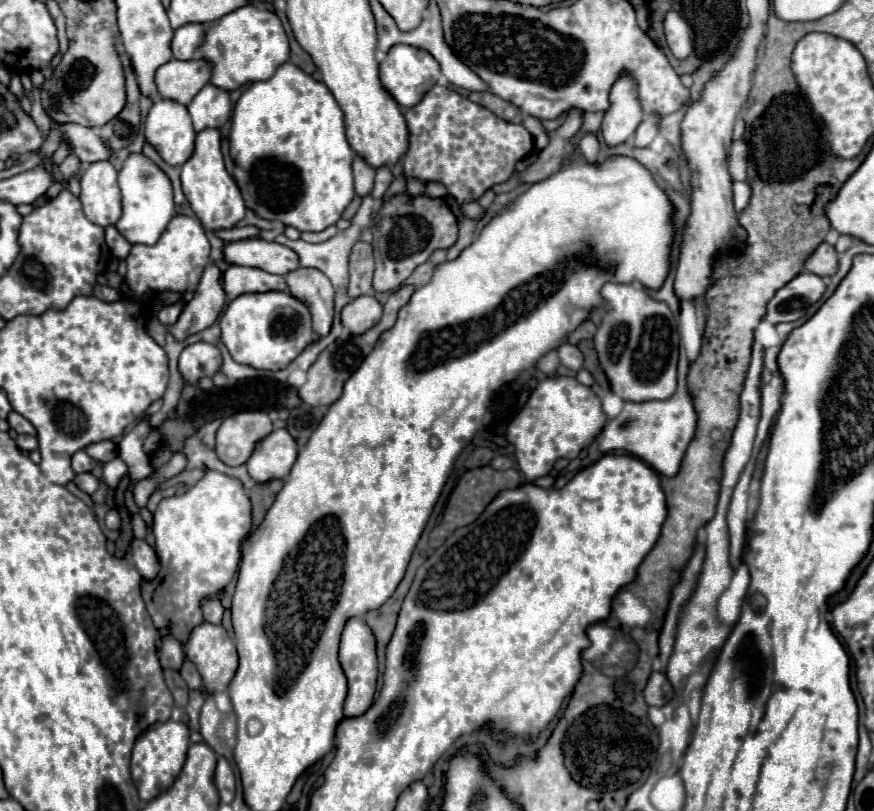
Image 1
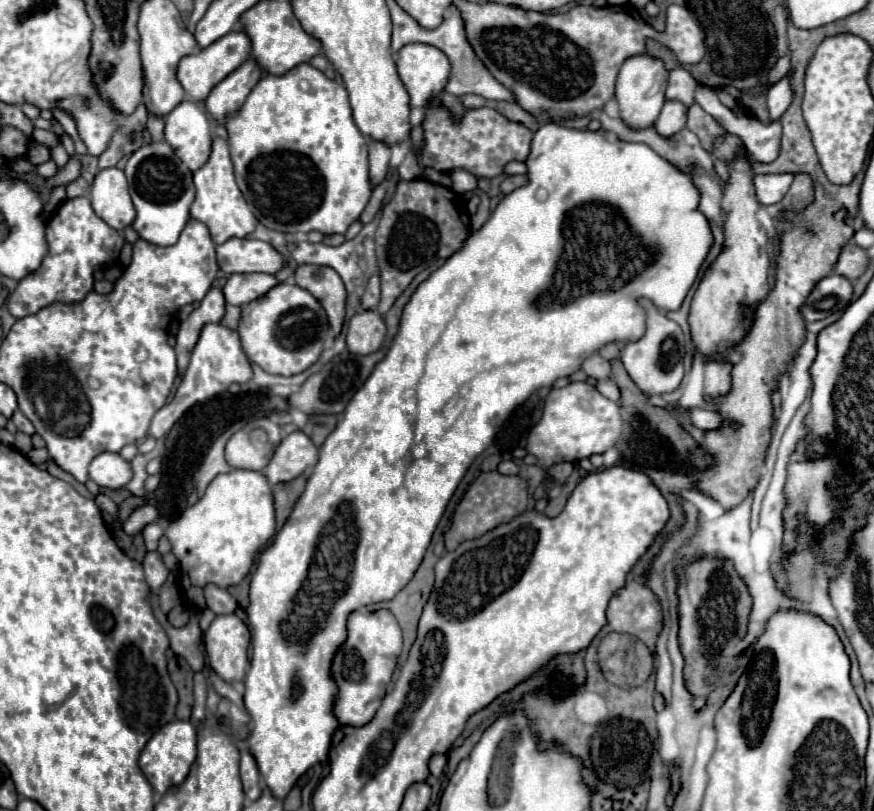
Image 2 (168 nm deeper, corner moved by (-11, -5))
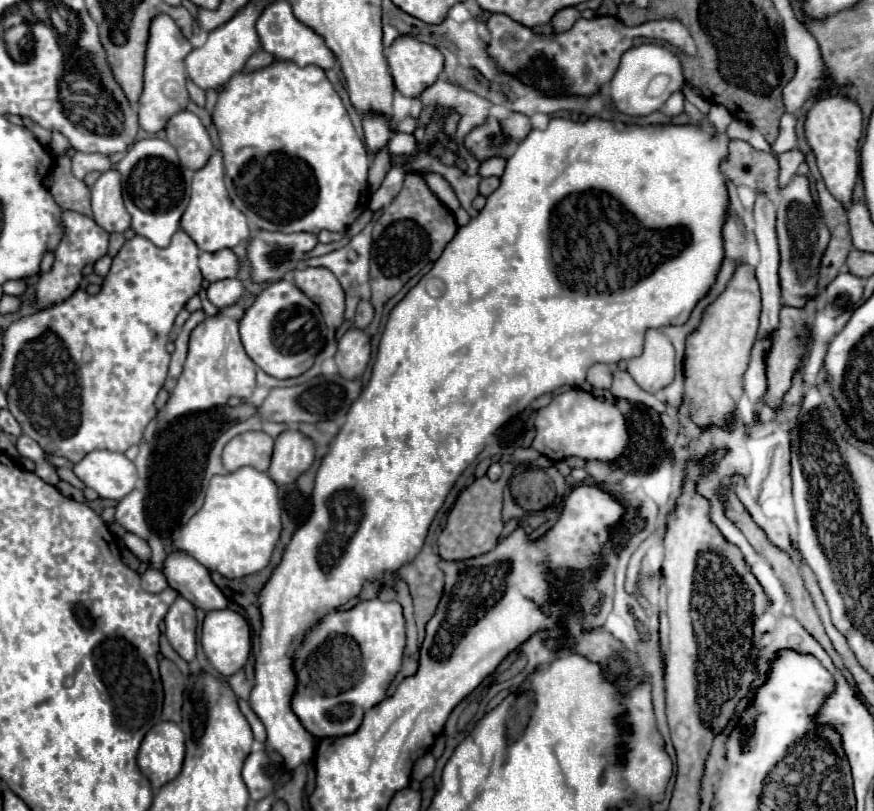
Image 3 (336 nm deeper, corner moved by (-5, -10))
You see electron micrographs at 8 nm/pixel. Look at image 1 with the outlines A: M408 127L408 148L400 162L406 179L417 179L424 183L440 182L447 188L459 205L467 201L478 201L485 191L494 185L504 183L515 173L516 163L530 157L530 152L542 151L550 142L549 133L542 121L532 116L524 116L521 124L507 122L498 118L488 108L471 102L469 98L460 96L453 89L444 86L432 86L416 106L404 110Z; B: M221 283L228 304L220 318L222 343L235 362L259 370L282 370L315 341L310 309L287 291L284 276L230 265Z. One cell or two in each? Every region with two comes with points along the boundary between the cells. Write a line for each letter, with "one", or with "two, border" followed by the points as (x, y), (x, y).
A: two, border (522, 123), (523, 127), (531, 135), (535, 151)
B: two, border (286, 291), (270, 289), (267, 291), (240, 293), (227, 302)

